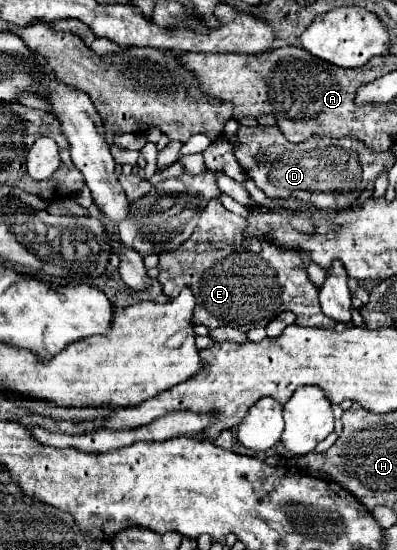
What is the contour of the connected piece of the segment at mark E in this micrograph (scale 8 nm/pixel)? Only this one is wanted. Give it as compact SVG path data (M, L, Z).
M231 219L231 225L227 221L223 223L211 223L205 227L197 227L191 239L187 239L177 251L159 255L159 277L157 281L163 285L163 293L169 299L175 299L177 293L181 293L183 287L191 287L195 295L195 311L193 311L193 323L205 325L209 329L229 325L239 331L247 331L253 327L265 327L271 319L275 319L281 311L293 311L297 315L297 325L301 327L323 327L333 329L335 321L319 309L317 299L317 287L307 277L307 269L303 265L299 251L285 251L267 241L247 239L241 235L243 221L235 223Z

